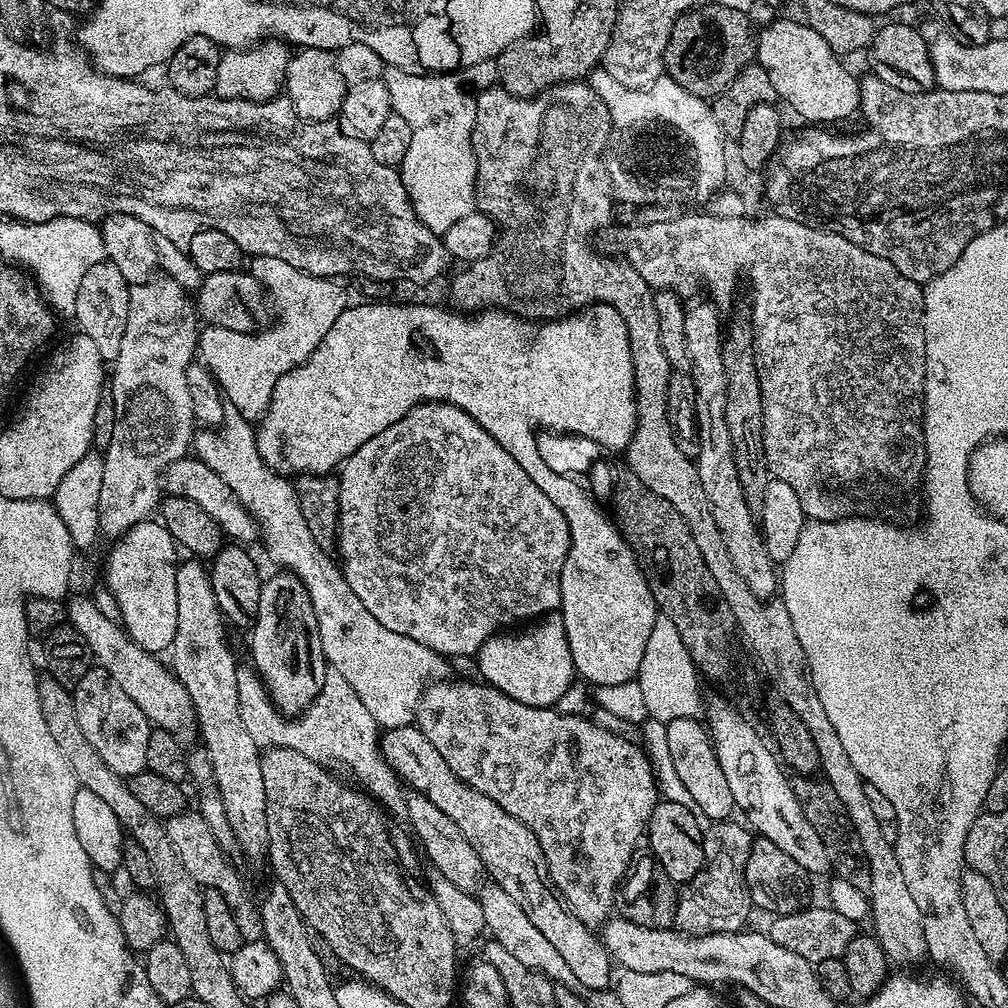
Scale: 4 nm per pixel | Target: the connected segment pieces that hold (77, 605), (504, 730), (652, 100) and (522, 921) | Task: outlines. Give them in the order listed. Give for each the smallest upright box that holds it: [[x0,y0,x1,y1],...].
[[66,595,196,734],[414,678,658,929],[590,66,726,206],[478,882,573,985]]

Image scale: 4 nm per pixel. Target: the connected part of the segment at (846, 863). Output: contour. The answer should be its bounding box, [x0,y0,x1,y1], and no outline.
[792,776,870,893]

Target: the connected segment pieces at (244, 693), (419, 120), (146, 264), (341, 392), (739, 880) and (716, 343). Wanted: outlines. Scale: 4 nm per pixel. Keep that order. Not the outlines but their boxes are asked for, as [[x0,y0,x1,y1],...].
[[238,667,409,822],[382,60,497,234],[99,214,202,290],[256,303,658,688],[675,818,754,935],[684,298,778,601]]

